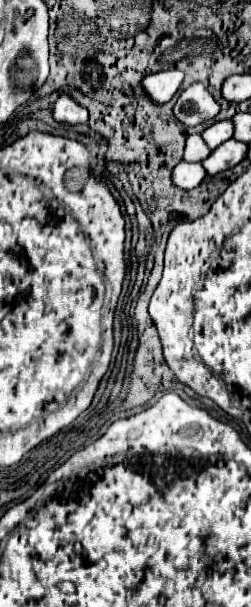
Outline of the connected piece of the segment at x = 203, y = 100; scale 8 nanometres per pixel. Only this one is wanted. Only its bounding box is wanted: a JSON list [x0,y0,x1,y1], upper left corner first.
[172,84,220,126]

